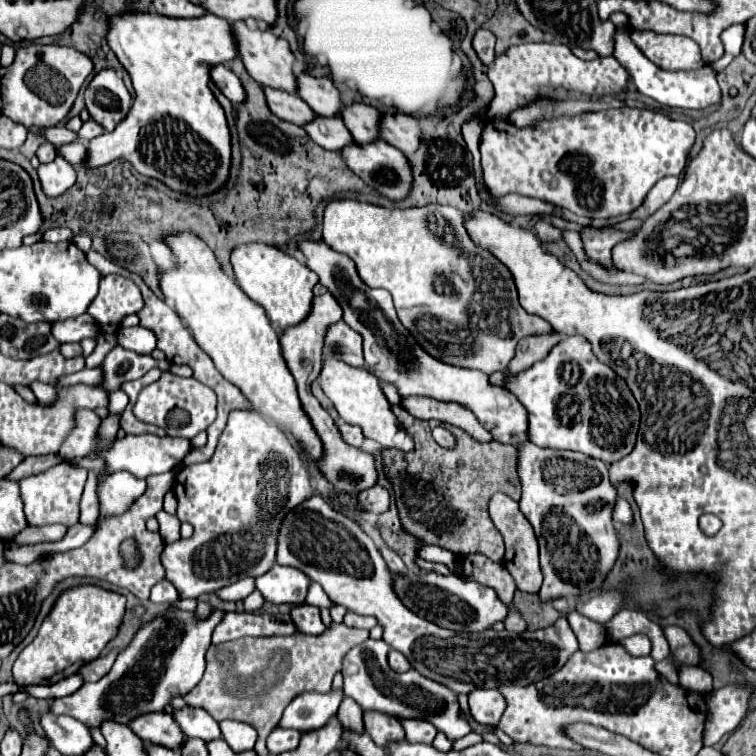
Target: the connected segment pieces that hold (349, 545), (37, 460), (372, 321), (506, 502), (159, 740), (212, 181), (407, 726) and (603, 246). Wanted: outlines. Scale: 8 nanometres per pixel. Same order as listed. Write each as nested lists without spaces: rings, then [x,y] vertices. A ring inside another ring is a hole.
[[[314,495],[314,499],[304,501],[296,511],[290,511],[280,527],[280,543],[278,543],[278,563],[290,565],[300,569],[304,575],[308,575],[312,581],[320,583],[322,589],[328,593],[328,597],[344,605],[346,609],[358,613],[358,615],[372,615],[378,619],[378,625],[384,629],[384,641],[400,651],[410,665],[424,677],[442,683],[450,687],[454,693],[468,695],[474,689],[492,689],[500,685],[532,685],[554,671],[562,669],[564,663],[570,659],[572,653],[578,651],[578,641],[566,621],[566,617],[560,617],[554,625],[538,631],[524,631],[524,633],[512,633],[512,631],[480,631],[480,633],[456,633],[450,629],[442,629],[436,623],[430,623],[412,611],[408,611],[400,599],[392,591],[392,573],[386,567],[376,543],[364,533],[364,529],[352,521],[348,515],[336,511],[328,501],[324,503],[322,497]]]
[[[44,455],[44,457],[26,457],[6,479],[14,479],[14,481],[18,481],[18,479],[22,479],[22,477],[26,477],[26,475],[34,475],[34,473],[40,473],[40,471],[46,471],[46,469],[50,469],[52,465],[56,465],[56,463],[60,463],[62,459],[58,457],[58,455]]]
[[[300,239],[298,243],[298,249],[302,251],[302,255],[306,257],[306,267],[312,269],[318,277],[320,277],[320,283],[336,297],[336,301],[340,303],[344,315],[342,319],[362,335],[364,339],[364,359],[366,359],[366,367],[368,371],[372,371],[380,381],[386,381],[386,383],[394,383],[400,391],[402,397],[408,397],[408,395],[426,395],[426,397],[432,397],[432,399],[438,399],[438,401],[456,401],[456,403],[462,403],[466,405],[470,411],[476,413],[478,421],[494,435],[496,441],[500,443],[510,443],[510,445],[516,445],[516,443],[522,443],[526,441],[526,427],[528,427],[528,413],[524,411],[522,403],[510,393],[510,391],[504,391],[502,387],[494,387],[488,383],[488,375],[486,373],[480,373],[476,369],[460,369],[460,367],[454,367],[454,365],[446,365],[434,357],[430,357],[416,341],[414,337],[404,329],[404,325],[400,323],[400,319],[396,317],[396,309],[392,305],[392,297],[388,291],[384,289],[372,289],[368,287],[360,277],[358,277],[358,271],[356,271],[356,265],[354,261],[348,257],[348,255],[342,255],[338,251],[334,251],[330,245],[326,245],[324,239],[320,241],[314,241],[314,239]]]
[[[496,493],[490,499],[488,512],[496,529],[500,531],[504,543],[506,543],[504,565],[510,571],[510,575],[514,577],[516,587],[524,593],[538,593],[540,585],[542,585],[542,573],[540,573],[540,565],[538,565],[538,541],[536,541],[536,535],[532,531],[532,525],[518,509],[518,503],[514,499],[510,499],[508,495]]]
[[[164,711],[138,715],[128,723],[128,727],[136,735],[140,735],[144,743],[156,743],[156,745],[162,745],[174,751],[178,751],[186,739],[180,727],[176,727],[176,721]]]
[[[124,13],[110,19],[106,39],[128,71],[136,97],[126,119],[114,131],[88,143],[82,165],[100,167],[114,159],[124,159],[140,175],[160,179],[170,189],[194,197],[220,189],[230,169],[230,131],[224,111],[208,87],[208,67],[238,57],[228,21],[212,13],[194,19]]]
[[[402,719],[402,727],[406,731],[406,741],[414,743],[432,743],[436,737],[436,727],[424,723],[422,719]]]
[[[584,227],[580,231],[582,237],[582,245],[584,245],[584,253],[590,261],[606,267],[606,269],[616,269],[610,257],[610,251],[616,243],[622,243],[624,239],[630,239],[634,231],[620,231],[614,227]]]

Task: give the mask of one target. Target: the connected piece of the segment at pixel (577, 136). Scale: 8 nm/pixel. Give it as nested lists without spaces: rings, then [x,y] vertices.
[[[606,109],[590,111],[574,117],[556,117],[538,121],[530,127],[516,127],[508,119],[490,119],[482,129],[482,169],[484,181],[494,197],[520,193],[526,197],[544,199],[556,207],[566,207],[582,217],[616,217],[638,209],[654,187],[666,175],[682,175],[686,153],[692,149],[696,133],[690,123],[674,121],[652,109]]]

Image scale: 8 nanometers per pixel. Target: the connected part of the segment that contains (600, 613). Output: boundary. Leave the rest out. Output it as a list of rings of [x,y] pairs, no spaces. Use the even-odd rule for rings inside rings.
[[[608,591],[608,593],[600,593],[600,595],[594,595],[590,601],[586,603],[578,603],[576,611],[598,621],[598,623],[608,623],[612,619],[612,615],[616,613],[618,605],[622,603],[622,593],[618,591]]]

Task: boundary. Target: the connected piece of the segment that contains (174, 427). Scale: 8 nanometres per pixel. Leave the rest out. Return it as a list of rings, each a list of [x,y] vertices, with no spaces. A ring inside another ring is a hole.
[[[166,371],[156,383],[148,385],[140,393],[138,403],[134,407],[134,415],[138,419],[142,419],[144,423],[152,423],[152,425],[162,427],[166,431],[166,435],[170,435],[170,437],[192,439],[200,431],[208,429],[208,425],[214,423],[214,419],[216,419],[216,393],[210,387],[196,381],[194,377],[186,379],[186,377],[178,377],[170,371]]]

